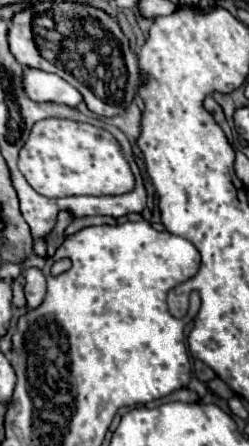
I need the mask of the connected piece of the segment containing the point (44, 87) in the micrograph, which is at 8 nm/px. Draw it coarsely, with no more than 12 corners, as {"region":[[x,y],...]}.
{"region":[[40,69],[24,71],[36,103],[82,103],[68,81]]}

